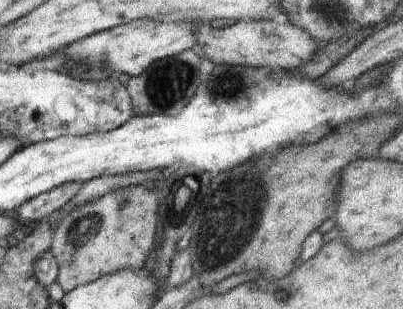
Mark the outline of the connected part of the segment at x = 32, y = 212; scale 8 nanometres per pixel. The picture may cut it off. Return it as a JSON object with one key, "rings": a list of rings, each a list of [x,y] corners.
{"rings":[[[65,182],[55,189],[42,193],[33,199],[25,201],[17,207],[19,217],[25,224],[38,222],[41,218],[51,215],[54,211],[67,205],[75,195],[81,193],[83,182]]]}

